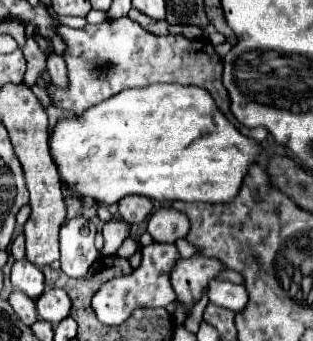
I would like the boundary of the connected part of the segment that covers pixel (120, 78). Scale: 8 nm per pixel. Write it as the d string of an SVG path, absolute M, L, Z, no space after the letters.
M131 18L105 20L101 24L87 24L85 28L67 28L57 26L57 36L67 44L63 58L69 70L69 84L57 88L47 84L47 94L53 106L69 110L71 114L81 114L89 106L99 104L121 90L127 88L145 88L155 82L175 82L183 86L201 86L205 88L219 110L231 120L229 96L221 84L221 58L215 48L205 40L187 40L185 36L155 36L141 28Z

